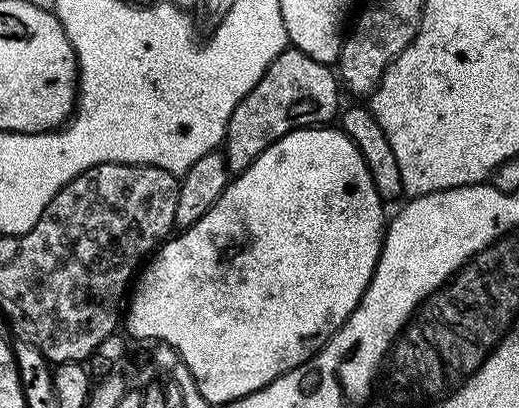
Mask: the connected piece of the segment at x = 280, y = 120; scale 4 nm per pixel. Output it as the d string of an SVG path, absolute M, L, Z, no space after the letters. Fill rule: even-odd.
M286 47L265 70L265 74L241 98L227 123L227 135L221 153L227 162L227 171L238 174L248 168L273 142L285 138L298 128L327 126L340 115L339 92L341 84L330 67L293 47Z

